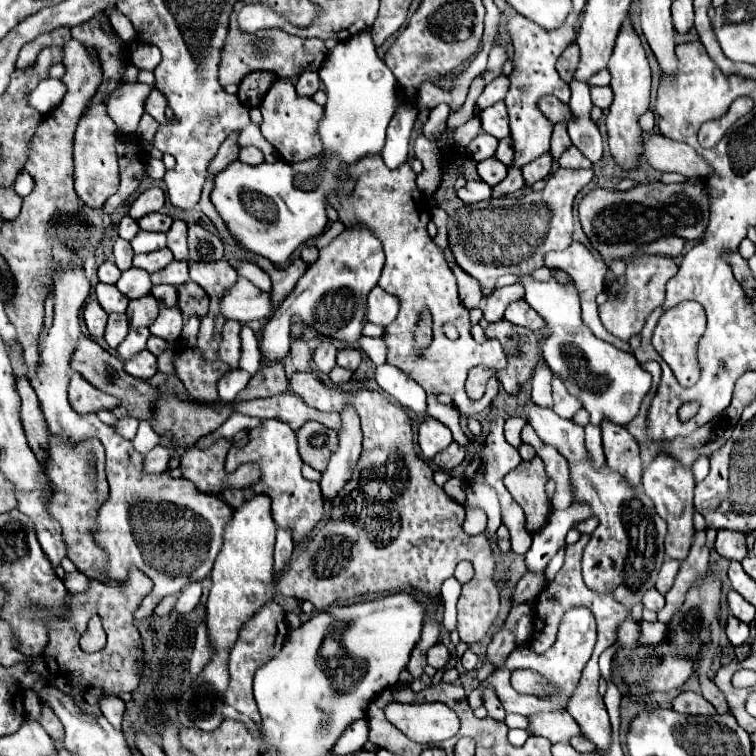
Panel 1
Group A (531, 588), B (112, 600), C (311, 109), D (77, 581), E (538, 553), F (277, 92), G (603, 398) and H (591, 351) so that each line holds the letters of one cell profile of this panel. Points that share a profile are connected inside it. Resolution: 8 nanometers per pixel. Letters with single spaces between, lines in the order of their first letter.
A
B
C F
D
E
G H

